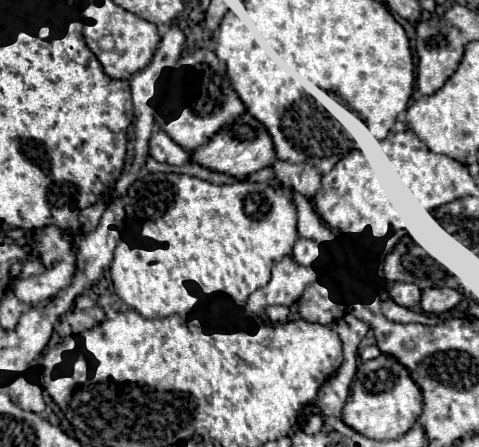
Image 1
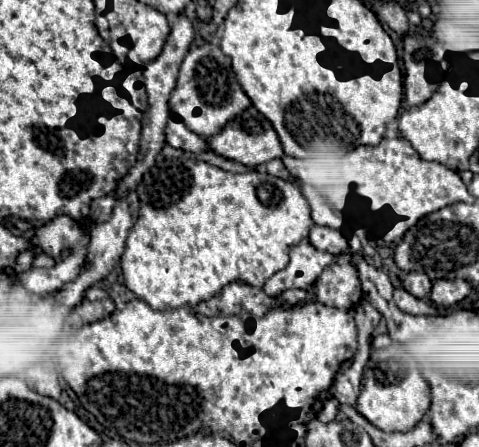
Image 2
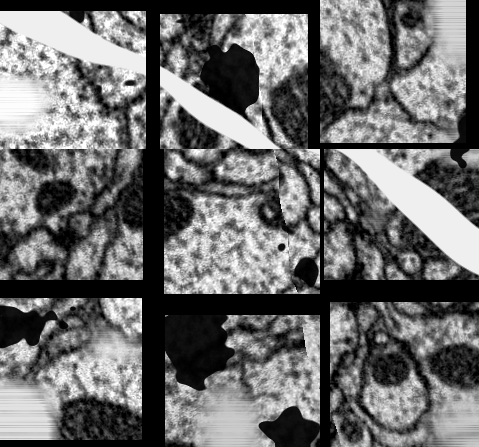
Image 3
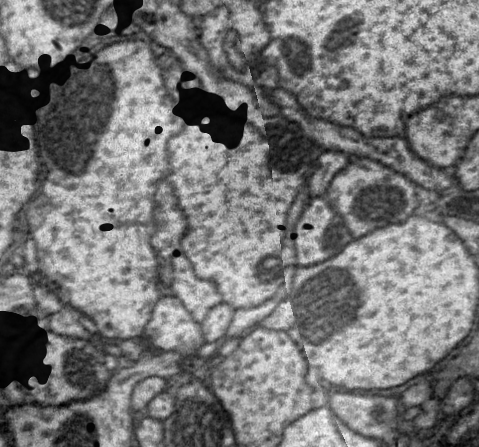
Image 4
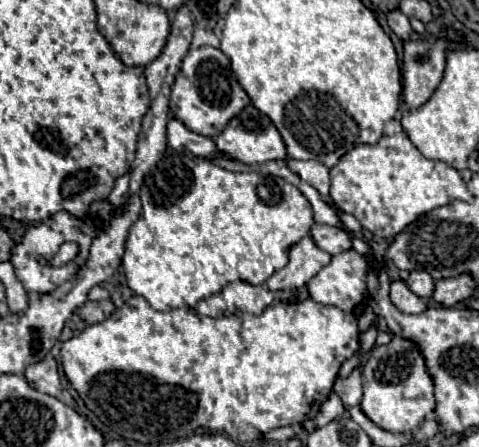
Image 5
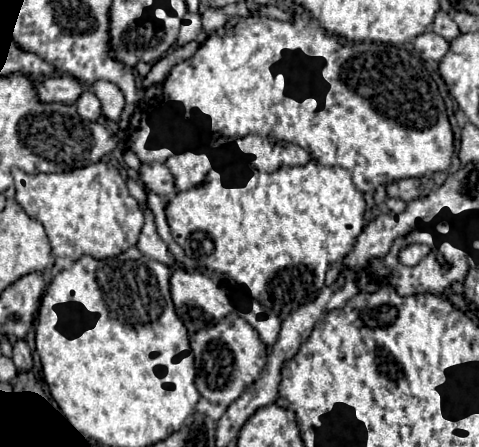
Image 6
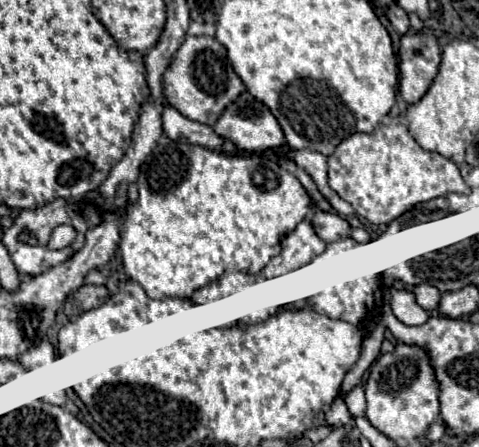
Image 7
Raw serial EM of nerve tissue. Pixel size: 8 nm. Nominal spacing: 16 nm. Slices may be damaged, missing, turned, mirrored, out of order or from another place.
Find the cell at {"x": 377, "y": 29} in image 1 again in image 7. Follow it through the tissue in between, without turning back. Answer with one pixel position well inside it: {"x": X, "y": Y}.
{"x": 306, "y": 42}

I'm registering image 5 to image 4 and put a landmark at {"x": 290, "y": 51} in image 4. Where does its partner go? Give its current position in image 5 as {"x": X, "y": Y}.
{"x": 73, "y": 190}

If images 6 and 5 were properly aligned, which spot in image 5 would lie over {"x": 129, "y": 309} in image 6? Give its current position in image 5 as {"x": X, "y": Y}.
{"x": 315, "y": 106}

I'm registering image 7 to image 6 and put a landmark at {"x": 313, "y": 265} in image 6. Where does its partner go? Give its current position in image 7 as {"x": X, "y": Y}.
{"x": 152, "y": 197}

